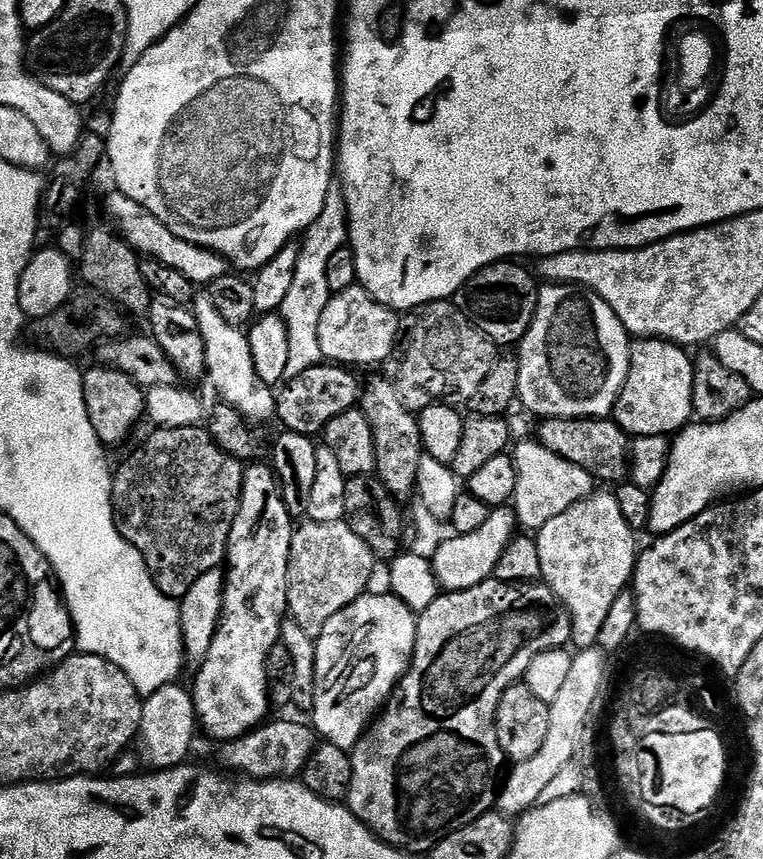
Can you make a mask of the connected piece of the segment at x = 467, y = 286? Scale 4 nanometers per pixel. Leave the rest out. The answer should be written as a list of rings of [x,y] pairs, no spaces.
[[[501,262],[486,266],[478,274],[470,277],[454,297],[455,305],[471,320],[473,326],[483,332],[497,346],[503,346],[503,344],[519,345],[534,322],[541,285],[538,283],[537,277],[529,269],[528,273],[520,264],[523,263]]]

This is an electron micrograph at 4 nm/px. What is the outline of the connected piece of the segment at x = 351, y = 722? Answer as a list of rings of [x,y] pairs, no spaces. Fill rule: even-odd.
[[[365,594],[350,606],[338,610],[314,640],[316,697],[312,699],[310,724],[321,741],[349,750],[364,737],[374,717],[387,705],[402,677],[408,673],[416,645],[417,613],[393,594]]]

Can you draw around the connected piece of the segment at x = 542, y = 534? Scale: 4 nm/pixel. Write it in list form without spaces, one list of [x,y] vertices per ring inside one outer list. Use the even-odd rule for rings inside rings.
[[[593,491],[582,502],[570,506],[570,510],[562,510],[558,518],[550,518],[550,522],[546,522],[546,526],[535,533],[534,539],[542,558],[543,583],[563,602],[564,609],[572,620],[571,643],[577,644],[575,647],[580,650],[597,647],[602,624],[609,617],[611,606],[632,583],[638,555],[637,537],[632,528],[626,526],[626,518],[622,518],[622,510],[618,510],[615,495],[611,491]]]

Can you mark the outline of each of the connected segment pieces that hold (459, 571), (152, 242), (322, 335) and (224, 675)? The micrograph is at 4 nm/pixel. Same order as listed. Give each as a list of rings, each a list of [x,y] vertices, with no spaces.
[[[505,506],[491,509],[486,523],[479,530],[474,530],[474,534],[449,535],[436,556],[431,559],[439,587],[444,592],[461,592],[493,579],[498,558],[502,558],[502,550],[506,550],[506,546],[517,532],[518,521],[515,511]]]
[[[112,190],[112,193],[104,200],[104,212],[113,220],[111,223],[114,225],[115,231],[124,237],[125,242],[136,253],[141,257],[162,262],[166,266],[170,266],[170,270],[178,270],[178,274],[183,274],[193,286],[200,286],[200,284],[207,286],[218,278],[229,275],[230,265],[224,257],[216,252],[194,246],[190,242],[186,242],[184,238],[178,238],[178,234],[174,234],[174,230],[162,226],[162,222],[158,222],[158,218],[154,218],[154,214],[150,214],[150,210],[146,210],[146,206],[138,206],[138,202],[134,202],[134,198],[130,198],[118,190]]]
[[[354,287],[347,288],[346,290],[342,290],[341,292],[335,293],[332,299],[329,300],[328,305],[326,306],[326,310],[322,310],[322,322],[318,322],[318,342],[322,345],[322,354],[324,355],[324,360],[331,362],[337,366],[356,366],[352,364],[380,364],[384,359],[387,358],[388,355],[391,354],[392,351],[396,348],[396,335],[400,332],[400,320],[401,317],[397,315],[397,313],[393,312],[391,308],[387,308],[386,306],[382,306],[375,300],[374,297],[371,296],[362,287]]]
[[[256,462],[244,470],[244,489],[238,506],[238,518],[228,539],[226,575],[224,577],[224,605],[220,611],[220,625],[216,627],[210,654],[199,661],[200,673],[196,685],[191,685],[192,701],[196,707],[199,727],[215,742],[227,742],[242,738],[269,719],[270,713],[270,657],[281,643],[284,619],[289,619],[288,611],[288,567],[290,566],[290,546],[294,531],[294,517],[286,510],[282,498],[280,481],[267,463]]]

